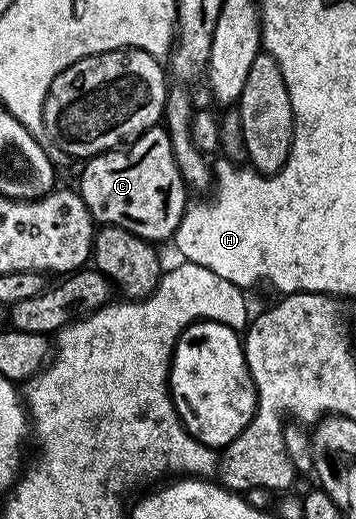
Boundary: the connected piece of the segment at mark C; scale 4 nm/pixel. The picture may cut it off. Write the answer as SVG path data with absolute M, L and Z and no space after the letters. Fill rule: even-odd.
M153 127L126 146L99 152L84 164L77 191L96 225L129 230L152 242L174 237L189 203L189 189L173 158L166 127Z

